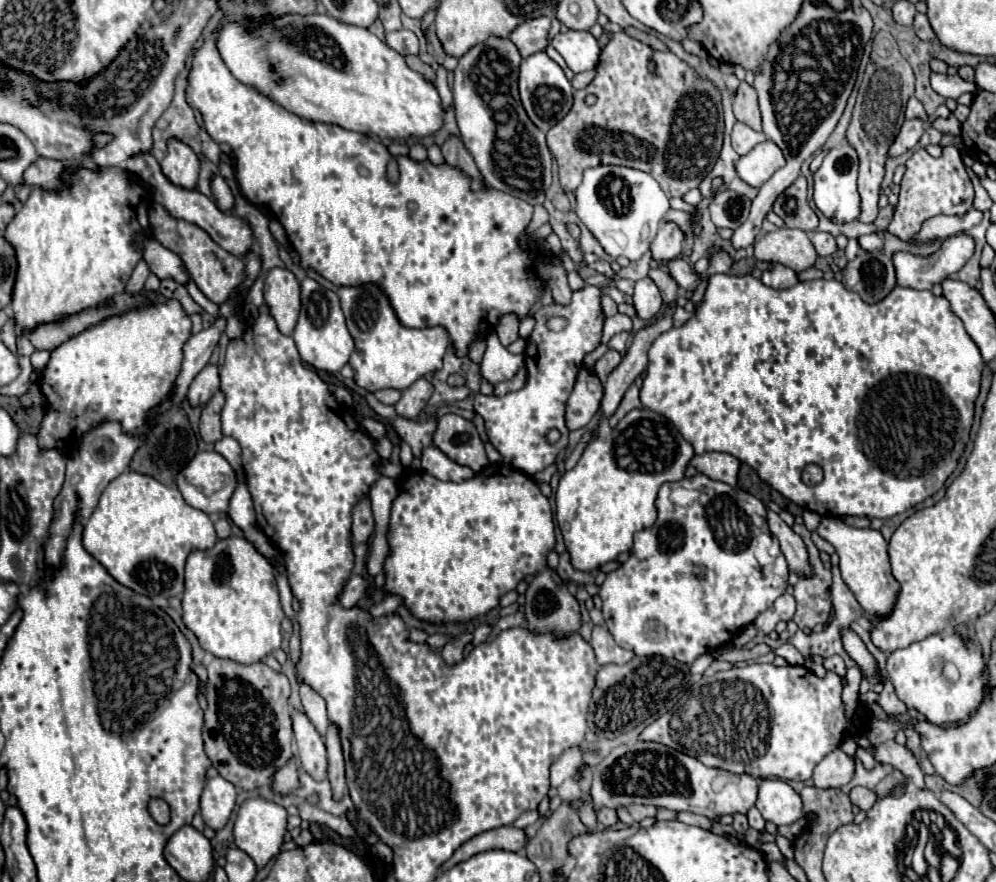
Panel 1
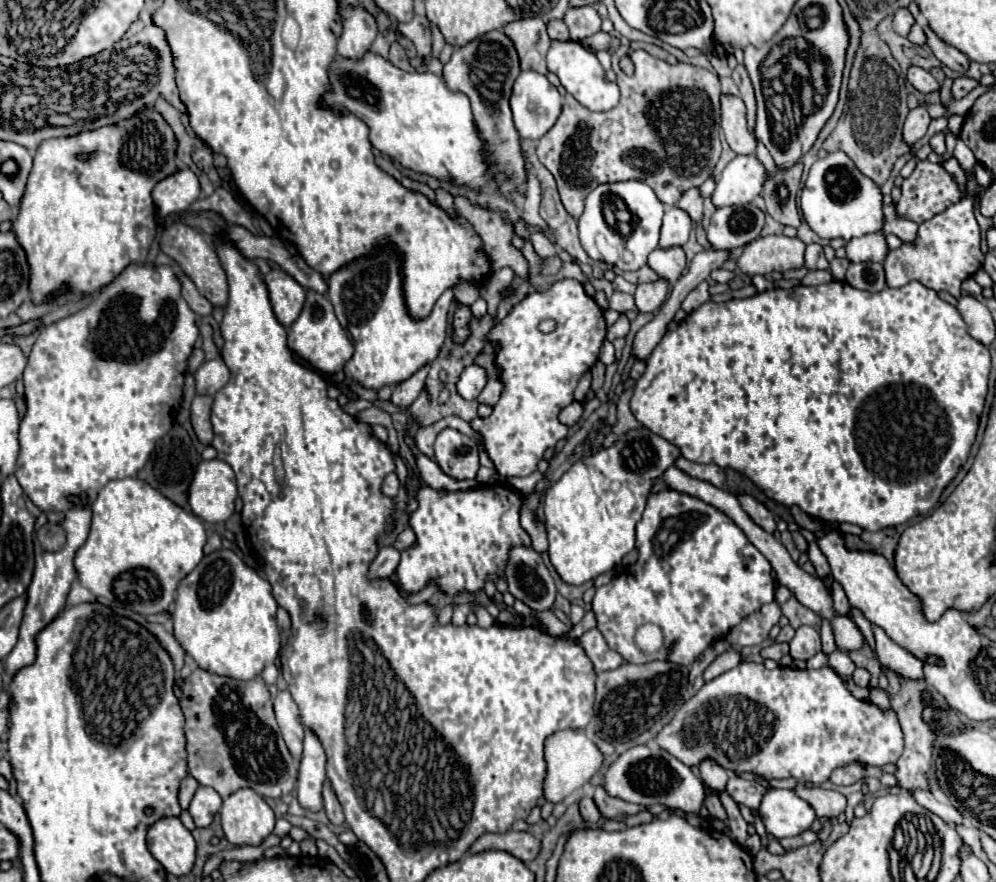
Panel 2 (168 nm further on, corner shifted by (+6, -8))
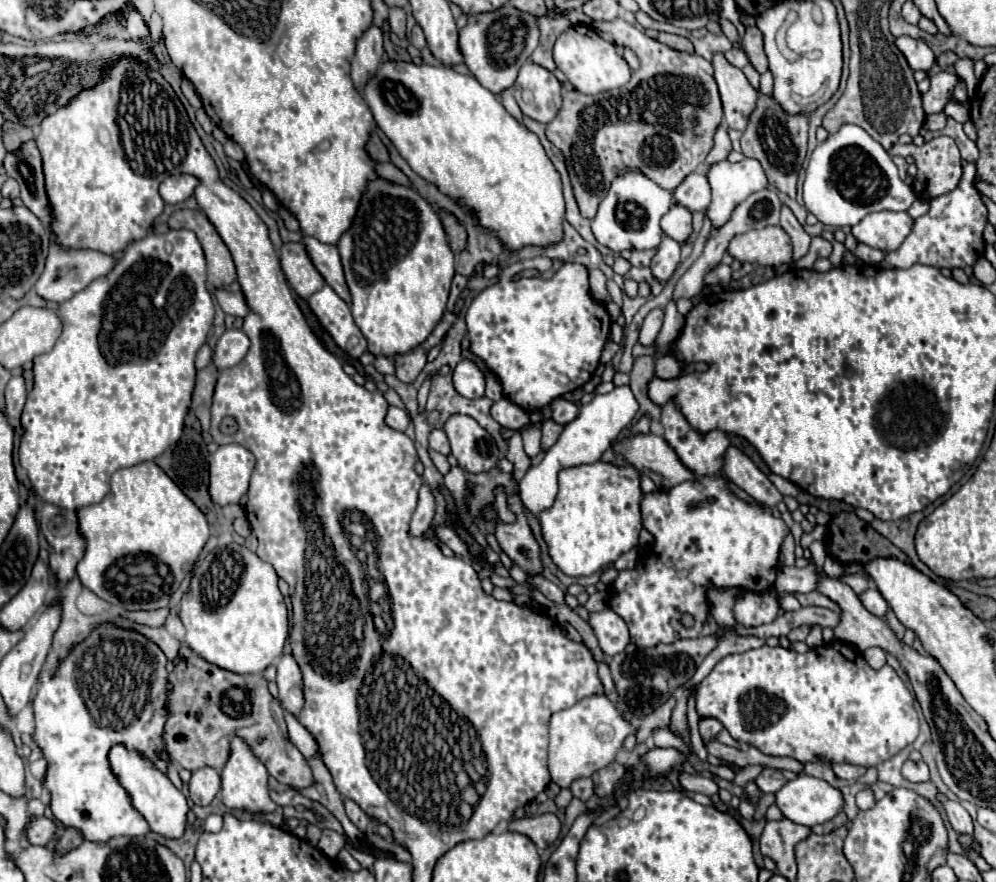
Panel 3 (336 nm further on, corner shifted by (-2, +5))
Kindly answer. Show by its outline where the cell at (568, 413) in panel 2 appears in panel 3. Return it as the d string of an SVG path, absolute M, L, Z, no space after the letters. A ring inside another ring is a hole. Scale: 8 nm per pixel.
M557 398L553 404L553 420L559 422L559 424L569 424L577 412L579 412L579 406L575 402L569 402L569 400L563 400L563 398Z

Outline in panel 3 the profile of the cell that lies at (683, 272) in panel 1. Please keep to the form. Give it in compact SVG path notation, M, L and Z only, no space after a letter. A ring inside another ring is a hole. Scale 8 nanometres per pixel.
M671 204L669 214L665 214L665 218L661 218L661 230L663 230L663 236L669 236L675 242L685 244L693 232L691 214L685 208Z

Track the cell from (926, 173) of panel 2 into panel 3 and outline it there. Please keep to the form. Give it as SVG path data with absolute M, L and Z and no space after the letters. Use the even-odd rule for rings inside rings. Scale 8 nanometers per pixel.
M945 136L933 138L931 142L925 142L923 146L915 146L915 144L903 146L903 144L897 142L897 144L893 144L891 154L901 154L901 156L913 156L915 158L917 176L913 180L913 190L919 196L919 200L927 200L929 202L929 200L933 200L937 196L943 196L943 194L951 192L959 184L961 174L963 174L959 148L951 138L945 138Z

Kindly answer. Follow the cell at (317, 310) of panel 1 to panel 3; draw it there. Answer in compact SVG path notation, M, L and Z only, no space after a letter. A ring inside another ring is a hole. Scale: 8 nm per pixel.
M323 286L307 302L315 318L345 354L349 354L351 358L359 358L367 350L367 340L361 334L359 326L353 322L349 304L339 298L331 286Z

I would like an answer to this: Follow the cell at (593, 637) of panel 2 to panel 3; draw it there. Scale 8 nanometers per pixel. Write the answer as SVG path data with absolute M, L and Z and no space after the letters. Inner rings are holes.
M607 608L603 612L591 612L589 626L593 628L593 632L599 640L599 648L607 656L615 656L627 648L629 630L627 630L625 622L611 608Z

